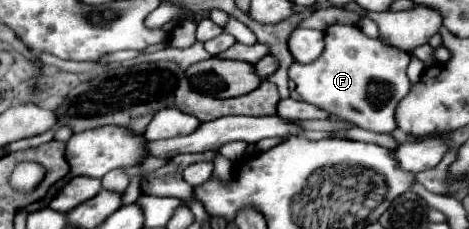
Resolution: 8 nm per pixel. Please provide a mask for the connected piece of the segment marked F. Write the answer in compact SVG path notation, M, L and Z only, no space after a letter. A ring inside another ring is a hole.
M333 24L325 30L325 50L321 58L311 64L293 62L289 78L297 84L295 92L301 100L317 104L327 112L357 124L363 130L389 134L395 126L395 106L409 92L411 82L405 74L409 54L383 44L381 40L367 38L357 26Z

